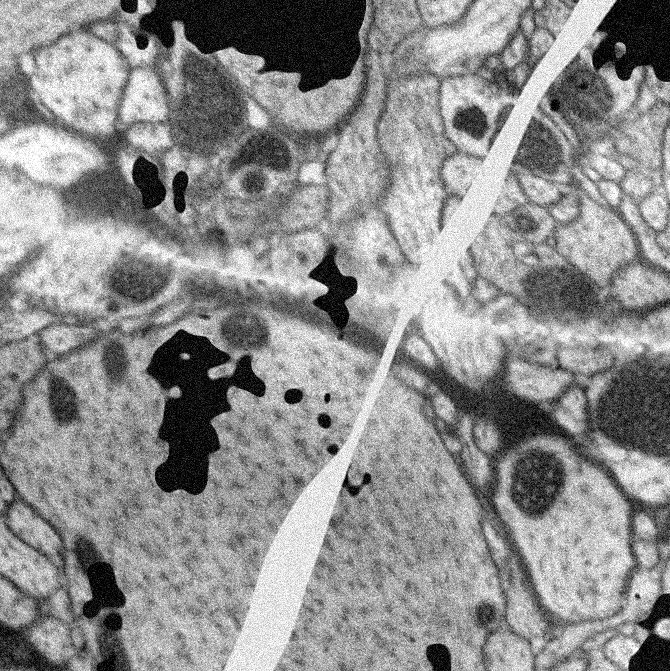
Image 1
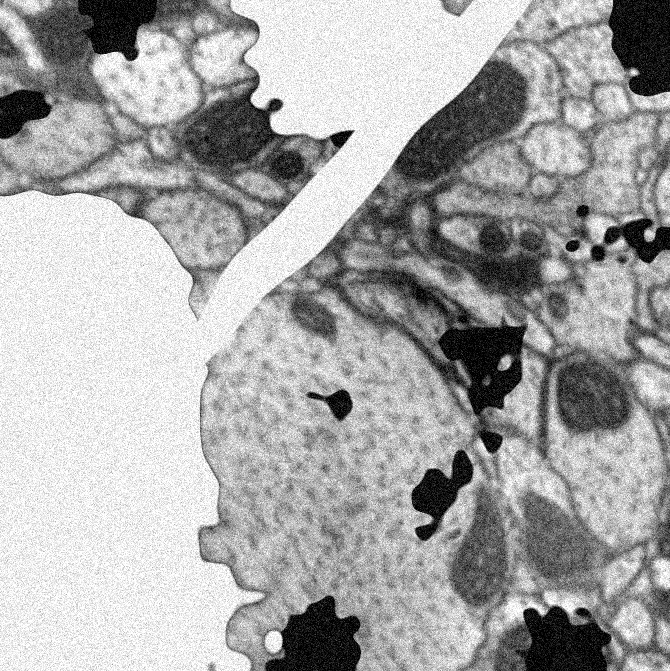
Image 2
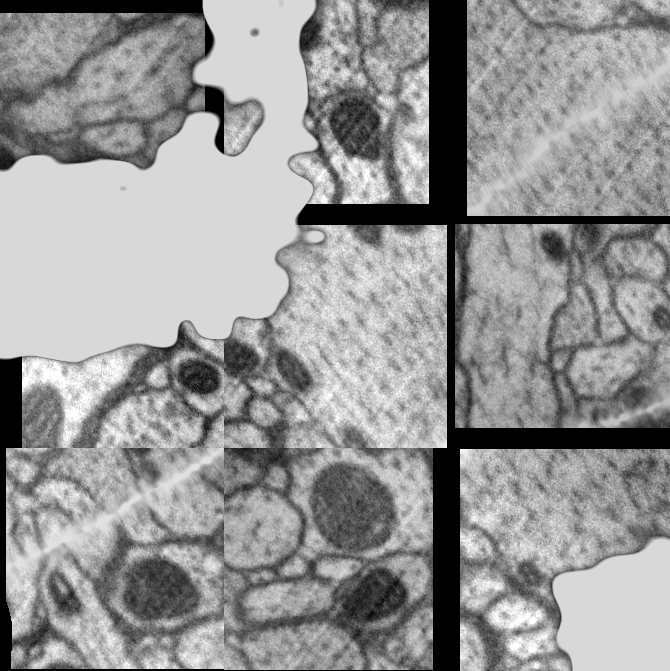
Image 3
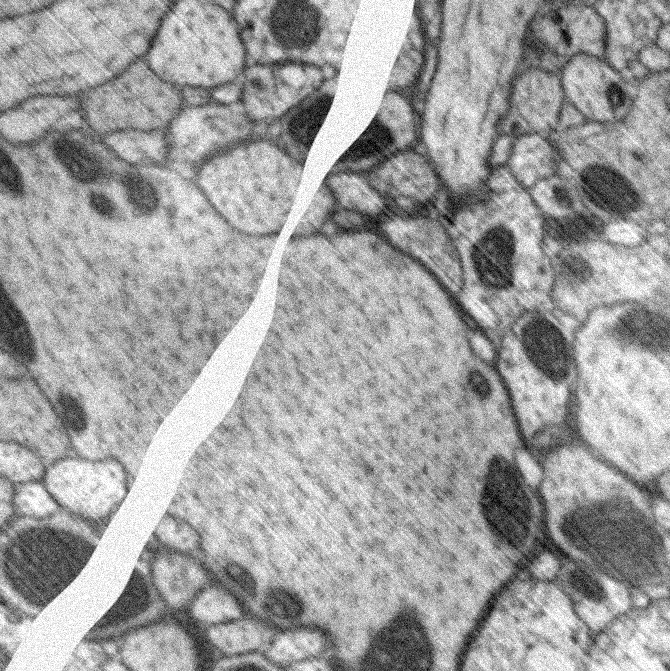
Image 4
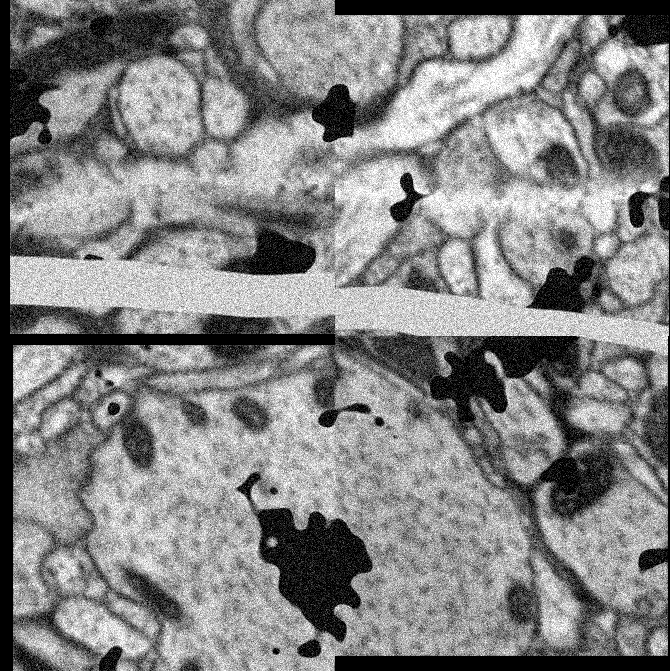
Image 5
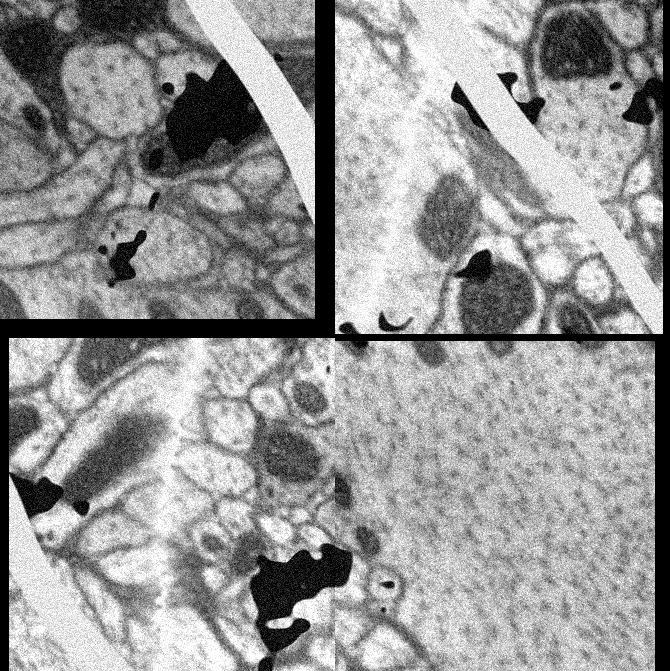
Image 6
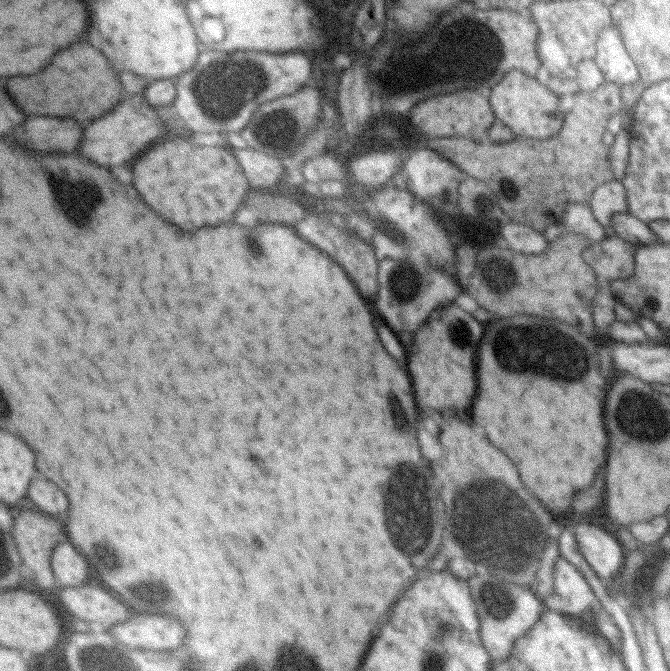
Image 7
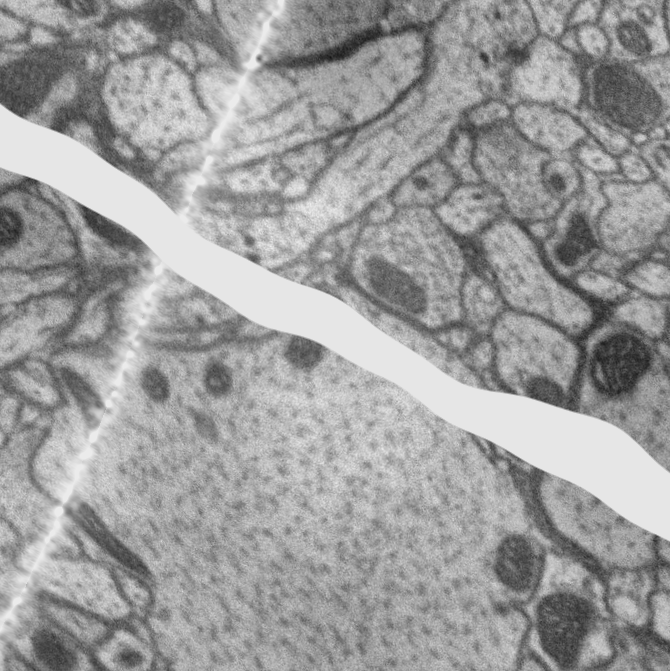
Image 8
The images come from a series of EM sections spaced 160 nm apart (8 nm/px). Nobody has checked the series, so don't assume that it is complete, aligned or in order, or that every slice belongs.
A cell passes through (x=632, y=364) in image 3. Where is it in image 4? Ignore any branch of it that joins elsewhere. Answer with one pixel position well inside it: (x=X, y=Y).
(x=533, y=158)

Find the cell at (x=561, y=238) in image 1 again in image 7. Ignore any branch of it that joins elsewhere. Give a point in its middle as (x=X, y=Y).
(x=558, y=284)

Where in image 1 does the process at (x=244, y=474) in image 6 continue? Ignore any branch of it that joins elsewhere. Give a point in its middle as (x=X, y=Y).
(x=464, y=177)

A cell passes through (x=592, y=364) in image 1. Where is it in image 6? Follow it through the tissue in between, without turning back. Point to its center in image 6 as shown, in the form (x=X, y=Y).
(x=245, y=644)

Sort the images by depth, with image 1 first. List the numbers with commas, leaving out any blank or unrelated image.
1, 5, 8, 6, 2, 7, 4, 3

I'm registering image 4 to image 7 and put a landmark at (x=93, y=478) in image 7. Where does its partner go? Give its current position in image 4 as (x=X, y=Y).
(x=198, y=509)

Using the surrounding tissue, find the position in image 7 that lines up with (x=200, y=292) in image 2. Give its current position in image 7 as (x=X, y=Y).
(x=173, y=253)

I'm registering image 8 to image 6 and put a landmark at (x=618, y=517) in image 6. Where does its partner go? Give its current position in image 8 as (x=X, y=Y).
(x=354, y=515)

